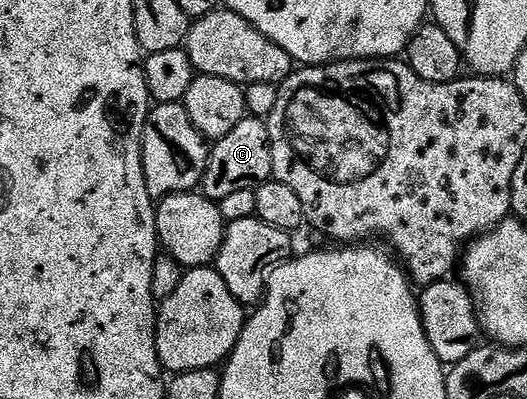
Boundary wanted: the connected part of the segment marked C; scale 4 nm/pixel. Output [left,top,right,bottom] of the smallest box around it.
[201,116,273,201]

